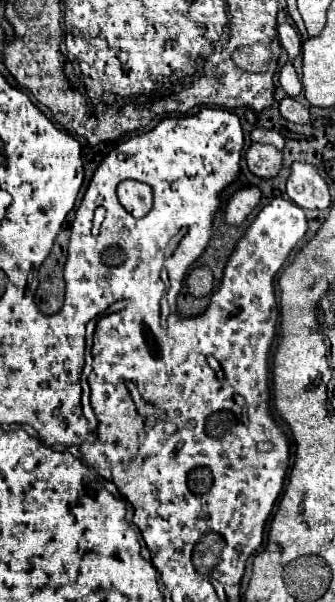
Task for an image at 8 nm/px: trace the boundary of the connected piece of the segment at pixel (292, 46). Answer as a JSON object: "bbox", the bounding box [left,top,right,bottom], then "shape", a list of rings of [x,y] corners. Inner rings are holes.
{"bbox":[277,23,302,58],"shape":[[[287,23],[279,25],[277,30],[281,46],[290,58],[295,58],[300,54],[302,46],[298,31]]]}

